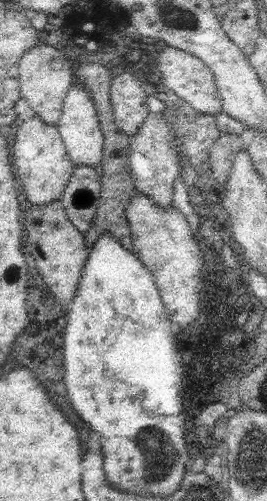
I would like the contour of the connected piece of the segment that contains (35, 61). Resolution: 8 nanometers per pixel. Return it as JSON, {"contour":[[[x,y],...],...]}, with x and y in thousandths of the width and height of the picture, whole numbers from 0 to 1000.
{"contour":[[[150,74],[139,88],[112,96],[82,110],[71,124],[71,174],[75,192],[105,204],[112,216],[172,248],[213,250],[232,228],[232,210],[277,164],[273,140],[266,126],[217,104],[217,96],[195,96]]]}

